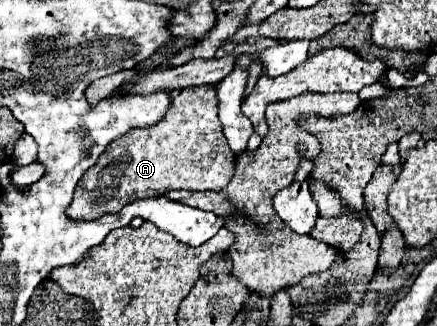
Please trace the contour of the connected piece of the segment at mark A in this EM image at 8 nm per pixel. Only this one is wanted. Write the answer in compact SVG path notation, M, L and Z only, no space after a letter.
M214 85L186 87L174 95L172 109L166 113L164 121L148 129L134 129L134 131L130 129L124 137L112 141L104 149L98 161L78 181L74 199L70 207L66 209L66 217L70 217L72 221L94 221L106 213L118 213L124 205L132 201L160 197L170 189L222 191L234 175L234 161L236 161L236 155L230 151L228 141L222 133L222 123L218 119L216 87Z

